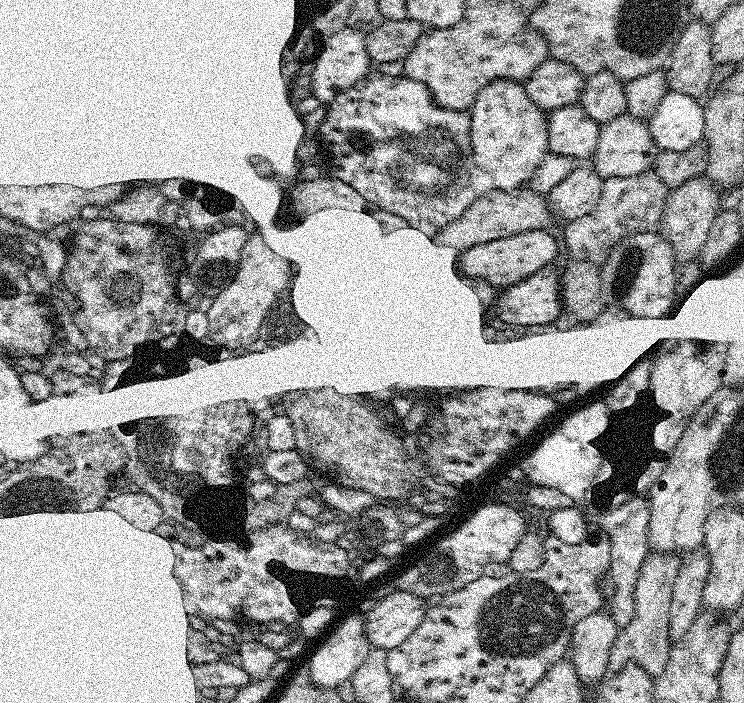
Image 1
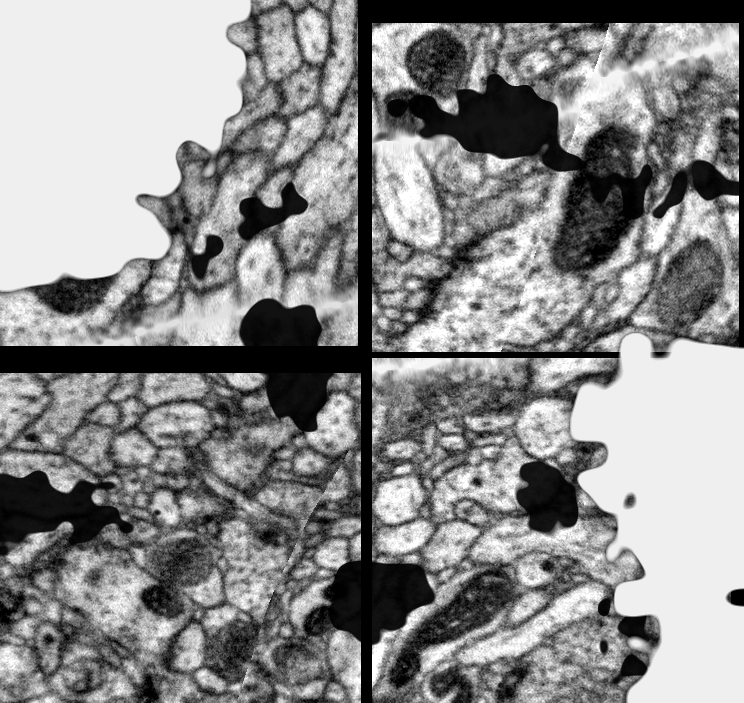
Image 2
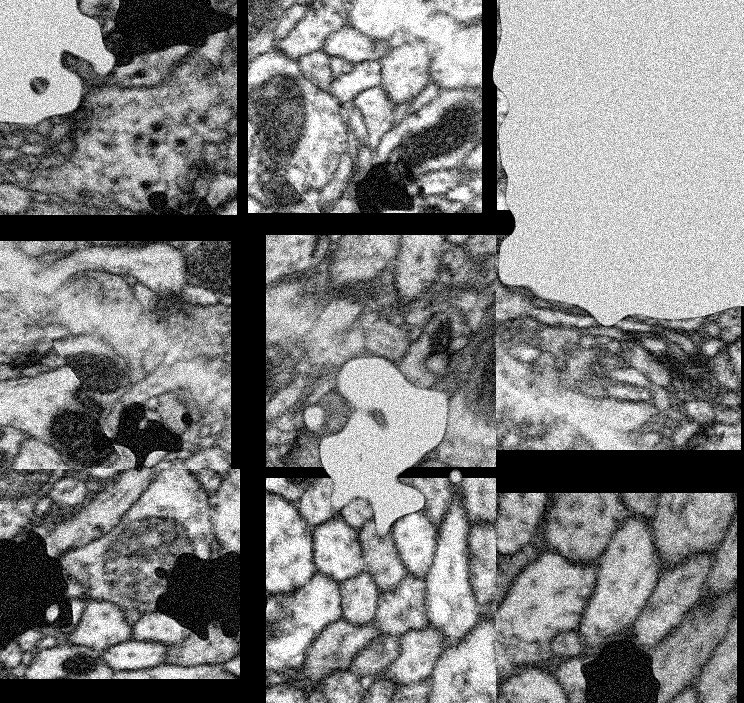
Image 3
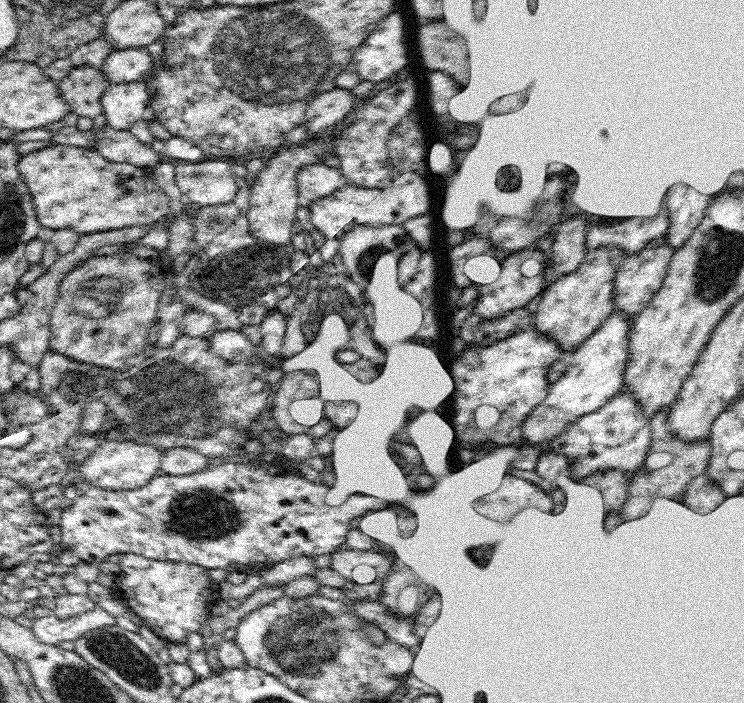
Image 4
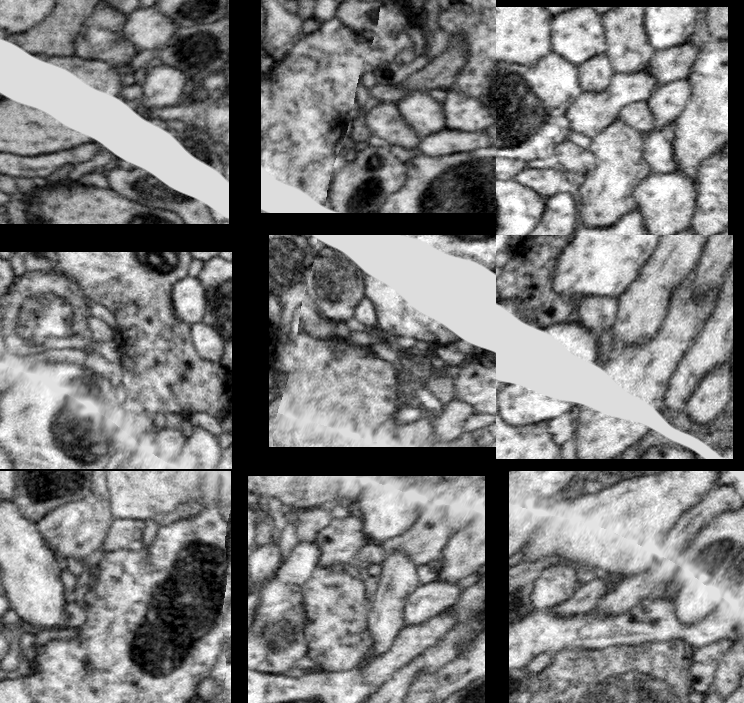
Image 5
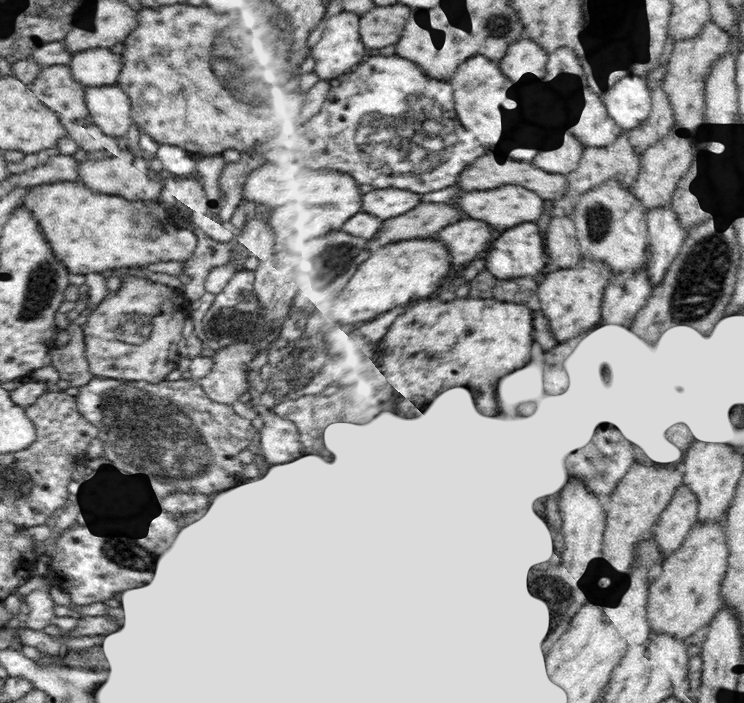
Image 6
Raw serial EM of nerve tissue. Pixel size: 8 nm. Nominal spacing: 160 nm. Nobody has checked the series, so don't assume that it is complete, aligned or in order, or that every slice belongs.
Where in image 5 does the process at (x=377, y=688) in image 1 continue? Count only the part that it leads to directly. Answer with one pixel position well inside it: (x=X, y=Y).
(x=466, y=553)

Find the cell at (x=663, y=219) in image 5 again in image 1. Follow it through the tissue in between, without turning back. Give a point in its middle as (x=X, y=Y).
(x=564, y=454)

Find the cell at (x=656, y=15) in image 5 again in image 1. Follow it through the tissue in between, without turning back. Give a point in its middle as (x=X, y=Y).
(x=679, y=122)

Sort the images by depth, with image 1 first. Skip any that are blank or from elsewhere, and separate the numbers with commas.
1, 6, 4, 3, 2, 5

